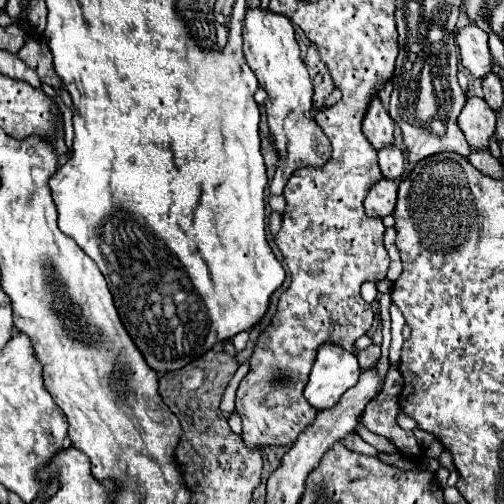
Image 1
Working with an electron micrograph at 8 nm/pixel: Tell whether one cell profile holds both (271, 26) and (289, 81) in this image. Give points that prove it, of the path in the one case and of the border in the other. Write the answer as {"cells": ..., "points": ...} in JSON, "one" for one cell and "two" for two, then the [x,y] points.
{"cells":"one","points":[[272,51]]}

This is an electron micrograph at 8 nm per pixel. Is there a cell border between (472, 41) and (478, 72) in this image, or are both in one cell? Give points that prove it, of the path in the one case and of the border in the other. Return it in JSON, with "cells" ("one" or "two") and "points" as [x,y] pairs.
{"cells":"one","points":[[470,57]]}

